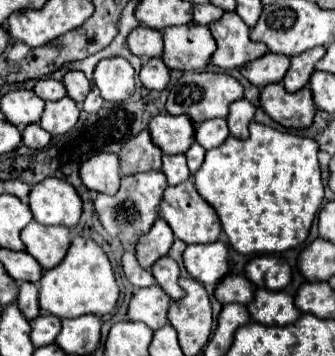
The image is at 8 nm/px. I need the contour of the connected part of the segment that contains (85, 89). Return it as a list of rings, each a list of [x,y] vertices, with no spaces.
[[[72,70],[64,76],[64,86],[68,90],[68,96],[74,100],[74,102],[84,102],[86,94],[90,92],[90,82],[88,78],[84,76],[84,72],[78,72],[78,70]]]

